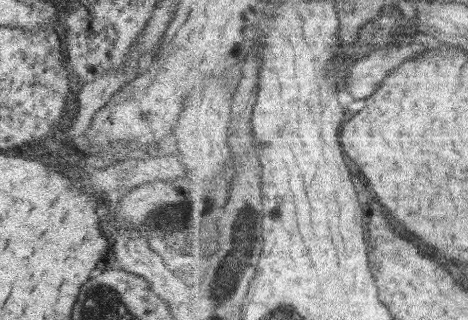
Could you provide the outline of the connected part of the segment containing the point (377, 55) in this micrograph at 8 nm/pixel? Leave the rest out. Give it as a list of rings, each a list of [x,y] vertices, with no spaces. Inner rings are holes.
[[[395,45],[373,50],[366,59],[351,60],[351,73],[346,79],[345,91],[356,99],[372,97],[380,89],[380,83],[390,76],[394,67],[406,63],[412,57],[418,57],[422,51],[414,51],[410,45]],[[406,47],[406,49],[400,49]]]

